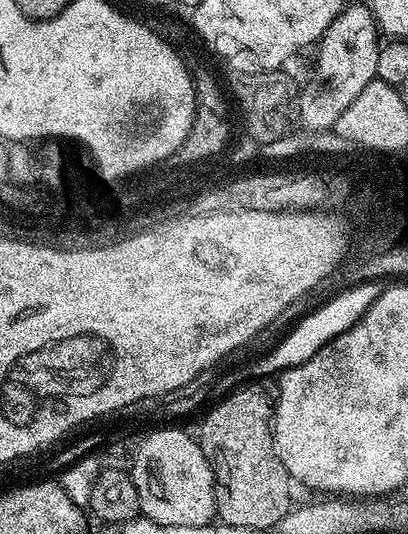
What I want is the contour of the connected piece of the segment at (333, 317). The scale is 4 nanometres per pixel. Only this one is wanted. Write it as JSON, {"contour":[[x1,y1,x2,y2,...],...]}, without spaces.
{"contour":[[372,279,345,288,346,290,332,297,314,312,306,315,288,334,281,340,269,354,261,353,255,360,250,361,243,370,235,371,234,377,237,383,248,384,253,380,264,380,267,374,273,376,288,370,290,367,300,366,308,362,315,352,320,351,330,340,348,331,362,315,369,310,370,304,374,302,387,289,387,283,383,279]]}

